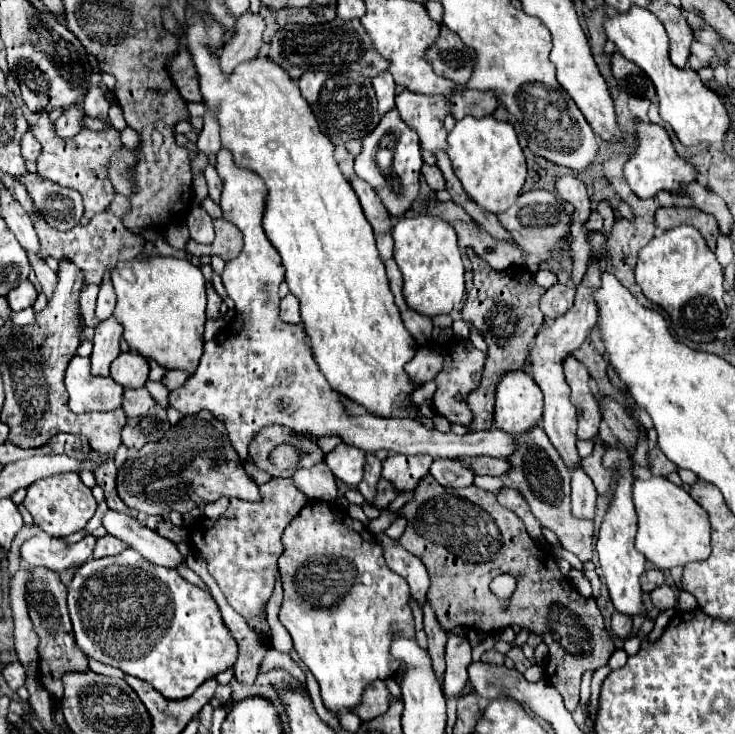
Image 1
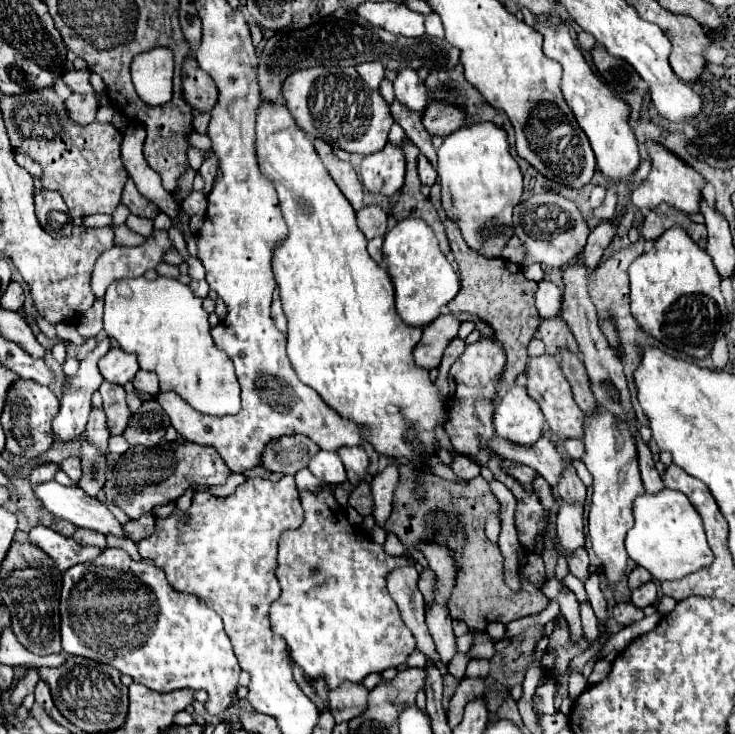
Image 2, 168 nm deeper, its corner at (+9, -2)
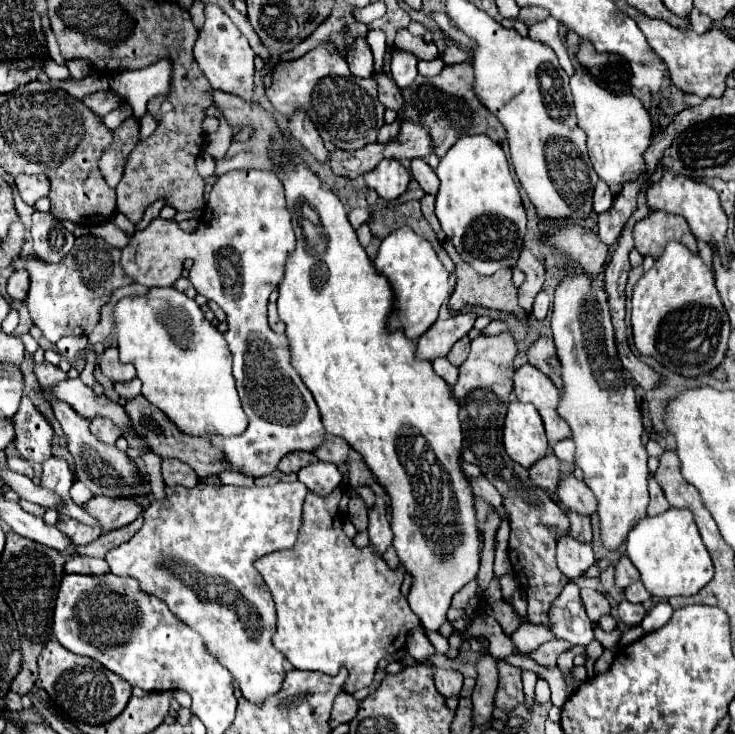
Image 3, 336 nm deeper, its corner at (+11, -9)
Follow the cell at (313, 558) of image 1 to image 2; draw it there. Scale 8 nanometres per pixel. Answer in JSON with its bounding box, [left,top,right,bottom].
[270,485,416,689]

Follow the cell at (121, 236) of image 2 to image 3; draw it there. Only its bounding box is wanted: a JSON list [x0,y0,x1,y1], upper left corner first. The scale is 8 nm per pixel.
[92,222,128,248]

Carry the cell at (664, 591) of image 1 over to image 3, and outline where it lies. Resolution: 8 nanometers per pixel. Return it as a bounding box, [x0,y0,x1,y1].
[624,582,650,604]

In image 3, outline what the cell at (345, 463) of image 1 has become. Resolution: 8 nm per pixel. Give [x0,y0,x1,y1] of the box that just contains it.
[298,462,342,496]

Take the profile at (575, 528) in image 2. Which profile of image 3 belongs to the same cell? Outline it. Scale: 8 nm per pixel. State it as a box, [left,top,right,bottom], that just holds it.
[558,536,594,580]

